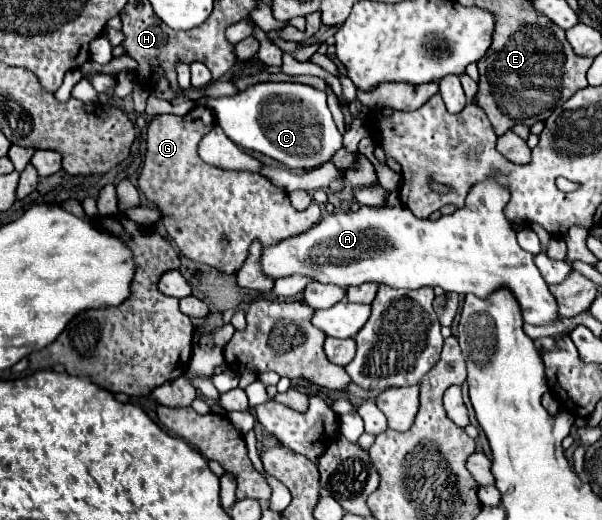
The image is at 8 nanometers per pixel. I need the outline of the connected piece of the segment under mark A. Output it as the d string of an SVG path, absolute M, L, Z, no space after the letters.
M485 180L471 188L465 208L455 210L449 216L441 216L435 222L415 218L403 204L397 204L393 208L361 206L357 212L339 210L327 214L321 222L317 222L317 226L313 226L313 230L307 230L305 234L297 234L293 238L287 238L285 242L277 242L273 246L263 248L259 264L263 274L273 282L279 278L301 274L313 278L315 282L335 284L341 288L365 282L387 284L391 288L411 288L411 290L417 290L421 286L441 286L445 292L475 294L479 298L487 298L497 288L507 288L517 298L525 322L535 326L553 324L561 320L561 316L557 314L557 300L553 298L545 280L541 278L533 262L533 256L517 244L515 230L503 216L507 200L509 192L501 184Z

